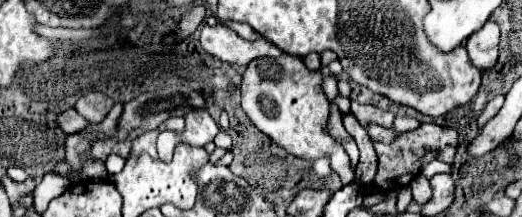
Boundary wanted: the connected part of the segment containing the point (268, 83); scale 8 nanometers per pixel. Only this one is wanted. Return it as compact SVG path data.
M284 53L278 59L254 59L242 75L242 109L264 135L268 135L290 155L302 157L306 161L328 157L330 167L340 175L342 183L348 185L354 181L350 159L342 141L336 141L328 131L326 123L330 117L330 101L326 99L320 85L322 73L310 71L300 57Z

